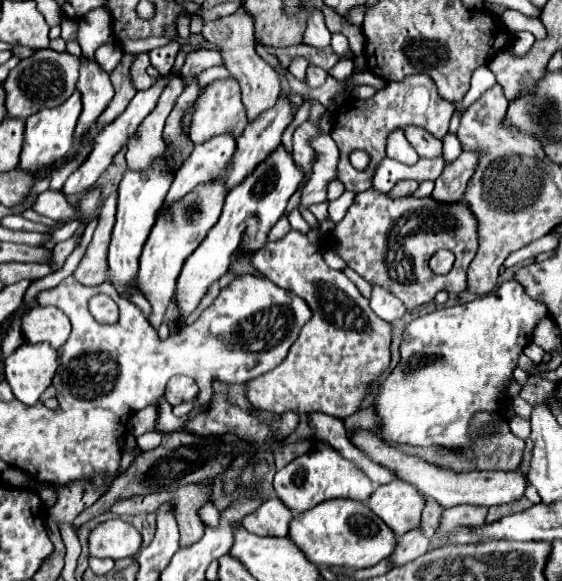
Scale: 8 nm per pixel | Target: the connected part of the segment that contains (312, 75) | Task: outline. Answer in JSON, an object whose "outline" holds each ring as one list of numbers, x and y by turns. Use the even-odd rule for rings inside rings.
{"outline":[[308,65,306,85,310,85,310,87,320,87,320,85,324,85,326,77,328,77,328,73,326,73,324,69,320,69,320,67,316,67,316,65]]}

